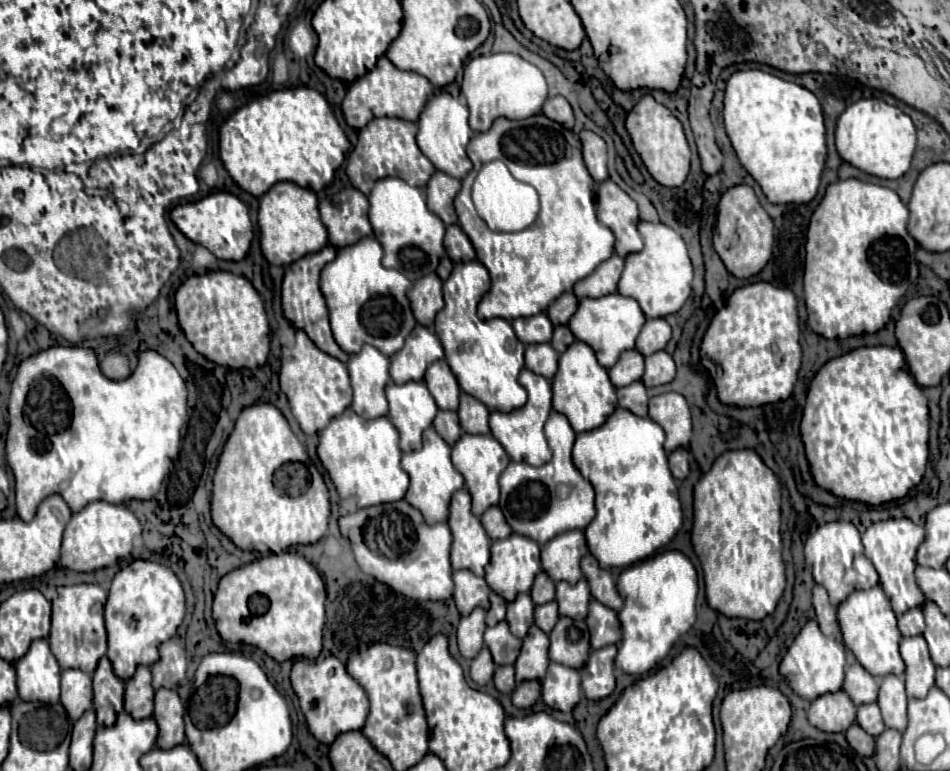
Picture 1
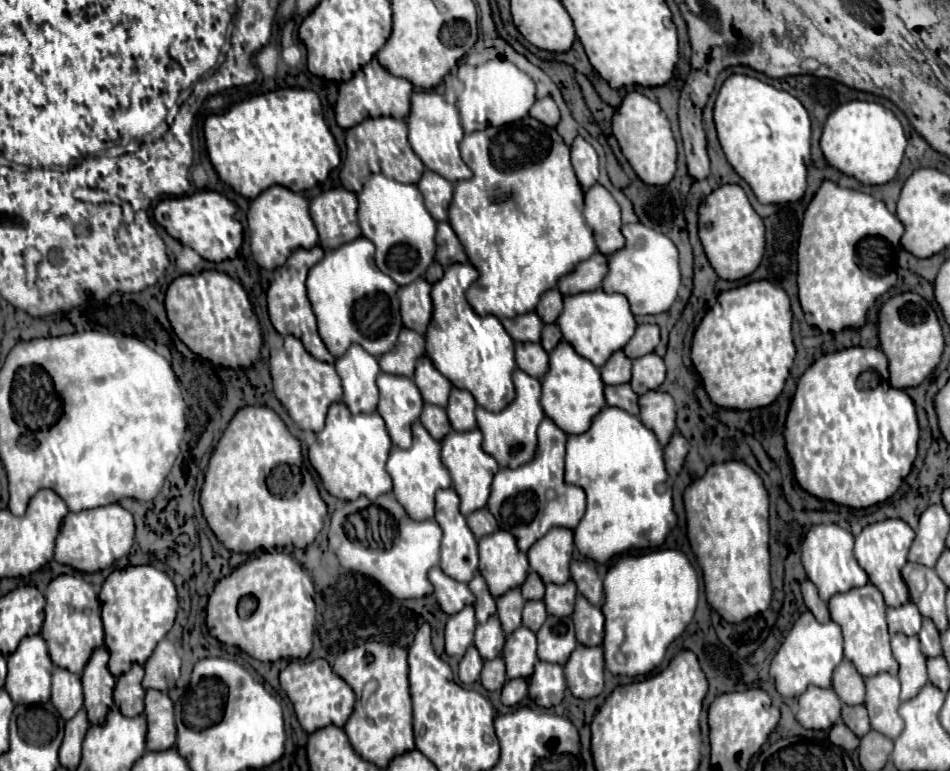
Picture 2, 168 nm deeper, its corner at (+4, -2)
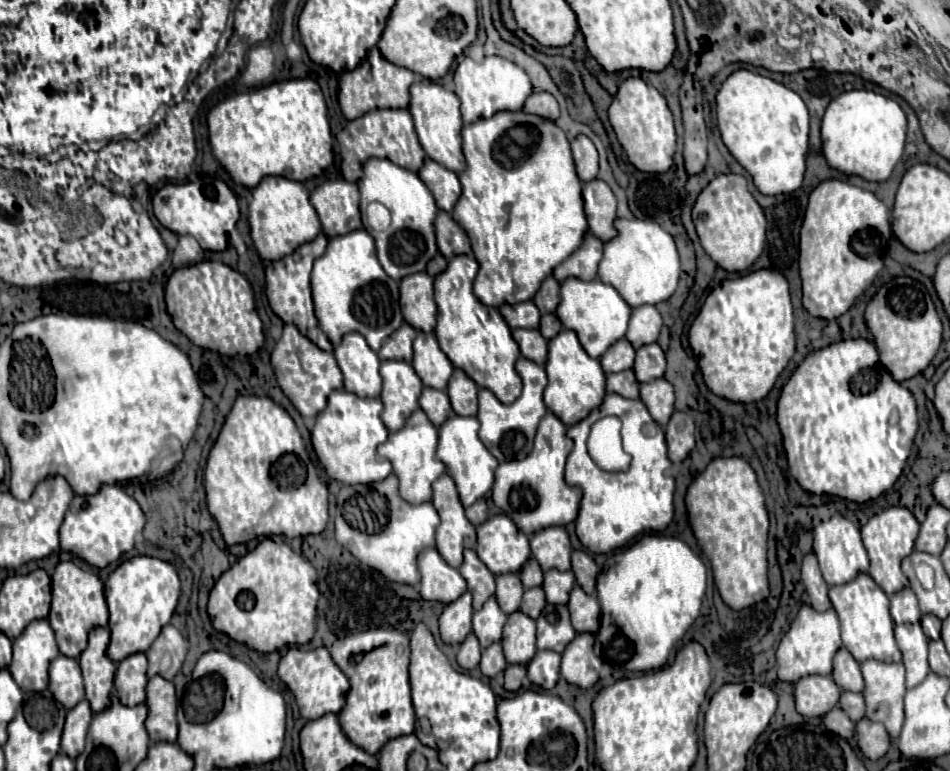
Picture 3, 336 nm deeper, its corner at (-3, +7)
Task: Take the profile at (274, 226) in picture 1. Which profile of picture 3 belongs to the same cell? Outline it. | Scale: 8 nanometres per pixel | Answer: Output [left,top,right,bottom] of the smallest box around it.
[248,177,322,261]

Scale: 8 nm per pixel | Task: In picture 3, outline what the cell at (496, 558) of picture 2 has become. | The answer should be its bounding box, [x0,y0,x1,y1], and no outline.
[476,513,530,575]

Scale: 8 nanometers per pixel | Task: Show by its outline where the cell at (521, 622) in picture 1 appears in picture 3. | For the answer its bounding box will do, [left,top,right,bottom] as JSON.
[494,575,524,615]

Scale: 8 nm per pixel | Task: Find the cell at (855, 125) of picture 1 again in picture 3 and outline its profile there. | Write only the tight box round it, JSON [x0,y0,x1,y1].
[822,91,906,181]

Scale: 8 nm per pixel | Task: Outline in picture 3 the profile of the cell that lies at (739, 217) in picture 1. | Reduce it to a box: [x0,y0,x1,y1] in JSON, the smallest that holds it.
[692,175,766,271]

